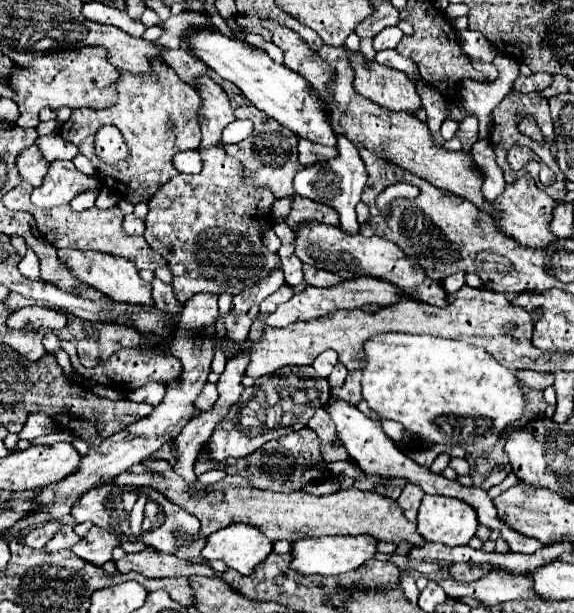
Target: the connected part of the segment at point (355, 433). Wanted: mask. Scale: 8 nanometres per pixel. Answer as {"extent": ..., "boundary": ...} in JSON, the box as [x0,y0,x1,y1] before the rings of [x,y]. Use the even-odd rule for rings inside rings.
{"extent":[328,401,543,553],"boundary":[[[330,401],[328,405],[328,415],[332,417],[332,421],[336,423],[336,431],[344,443],[344,447],[348,449],[350,457],[362,467],[364,473],[368,475],[378,475],[378,477],[388,477],[388,479],[406,479],[408,483],[416,483],[420,485],[426,493],[430,495],[444,495],[444,497],[456,497],[456,499],[462,499],[466,501],[468,505],[472,505],[478,513],[478,521],[490,529],[498,529],[502,533],[502,539],[510,545],[512,551],[516,553],[536,553],[538,549],[543,547],[543,544],[534,539],[534,537],[526,537],[522,533],[516,533],[512,527],[508,527],[504,523],[504,519],[498,517],[498,511],[496,511],[496,505],[492,503],[492,499],[488,497],[488,493],[484,489],[478,489],[478,487],[464,487],[460,485],[458,481],[450,481],[442,475],[436,475],[432,473],[430,469],[418,465],[416,461],[412,461],[410,457],[406,457],[398,447],[396,443],[386,437],[386,433],[382,431],[380,425],[376,425],[372,419],[368,419],[364,413],[360,413],[356,407],[348,405],[346,401]]]}

